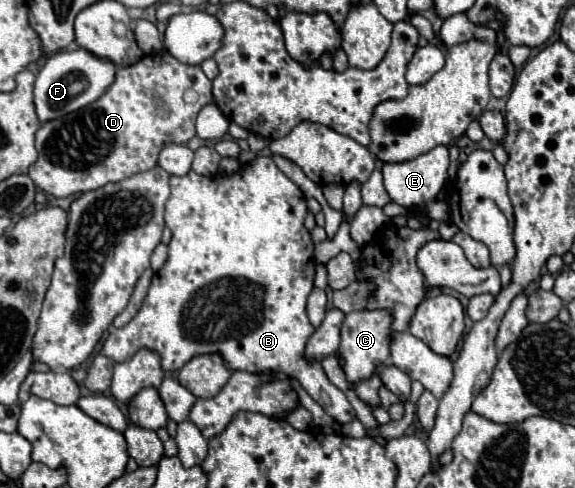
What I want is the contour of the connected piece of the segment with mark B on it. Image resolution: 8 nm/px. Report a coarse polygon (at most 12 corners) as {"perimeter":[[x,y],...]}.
{"perimeter":[[271,157],[173,175],[169,257],[101,353],[219,353],[296,378],[315,277],[301,189]]}

